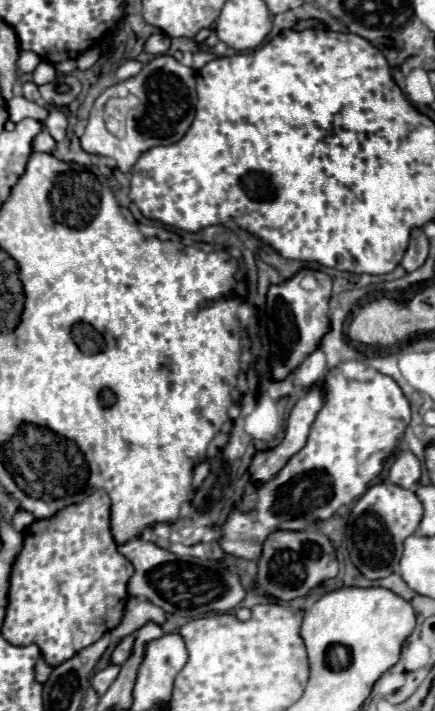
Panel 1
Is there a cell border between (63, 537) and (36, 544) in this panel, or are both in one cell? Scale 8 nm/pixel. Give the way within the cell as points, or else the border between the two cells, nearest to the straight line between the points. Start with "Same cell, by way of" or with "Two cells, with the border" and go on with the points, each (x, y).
Same cell, by way of (50, 534)

